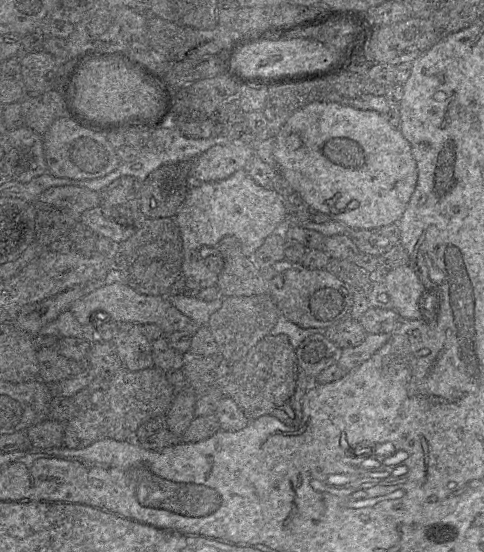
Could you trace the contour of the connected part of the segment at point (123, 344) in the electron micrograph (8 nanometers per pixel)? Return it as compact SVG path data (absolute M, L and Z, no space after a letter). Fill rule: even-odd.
M118 324L118 333L112 342L122 362L122 368L140 371L154 367L152 341L143 333L143 325Z

